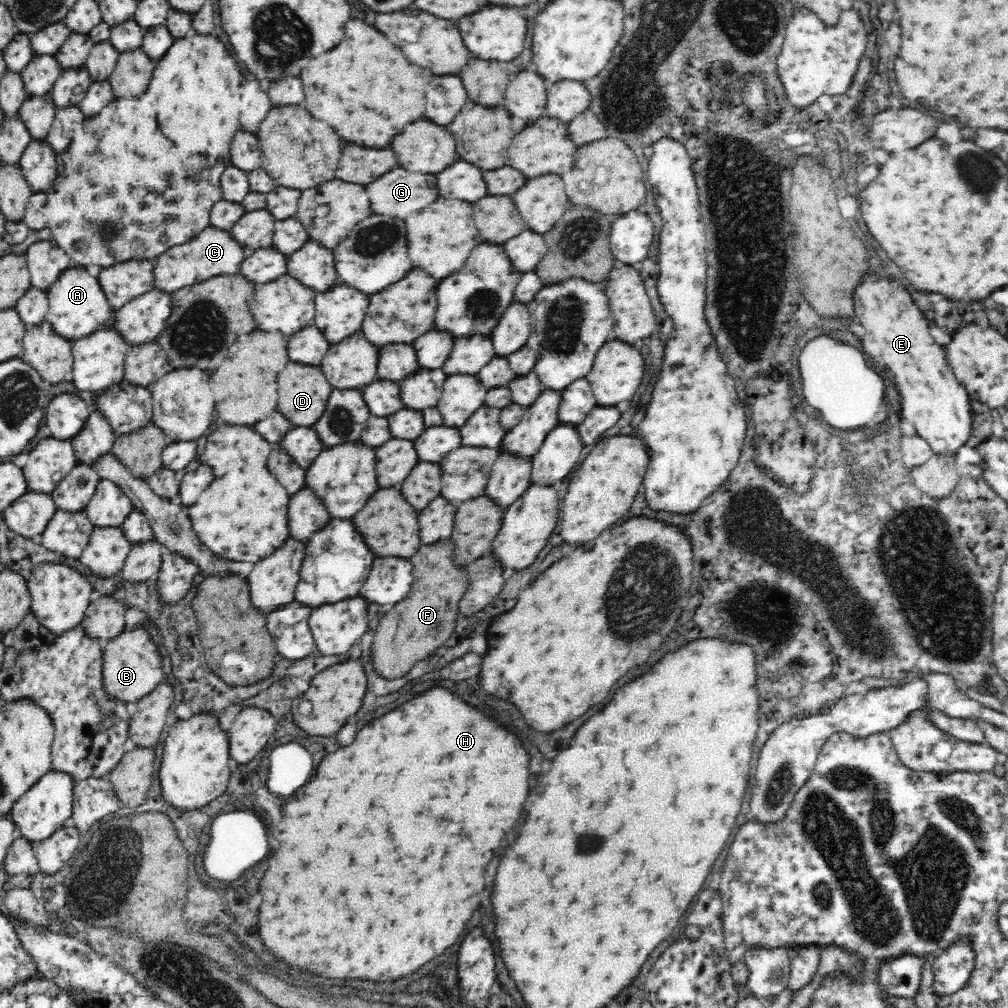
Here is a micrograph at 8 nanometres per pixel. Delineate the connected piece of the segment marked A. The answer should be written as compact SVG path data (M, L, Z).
M72 267L58 277L56 283L49 288L48 312L45 321L50 324L56 334L70 342L84 339L85 336L94 334L97 330L108 328L112 316L110 314L110 304L106 300L106 295L102 292L102 287L97 278L89 276L88 272Z

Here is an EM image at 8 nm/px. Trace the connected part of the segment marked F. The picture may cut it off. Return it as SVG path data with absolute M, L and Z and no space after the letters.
M442 540L438 544L421 545L410 557L414 565L415 581L410 594L388 607L388 611L378 620L378 626L374 634L374 642L371 645L372 664L374 672L384 680L396 680L406 676L418 662L429 659L434 650L438 650L457 628L459 616L459 600L468 586L466 574L452 562L452 550L454 543L451 540Z

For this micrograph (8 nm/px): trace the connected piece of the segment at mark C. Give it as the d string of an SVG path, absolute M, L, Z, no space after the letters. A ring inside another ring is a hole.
M207 226L202 229L192 240L184 244L174 245L166 252L154 258L154 288L164 292L176 292L188 284L204 282L212 276L222 274L238 274L240 262L244 260L244 248L238 244L229 230L222 230L216 227Z

